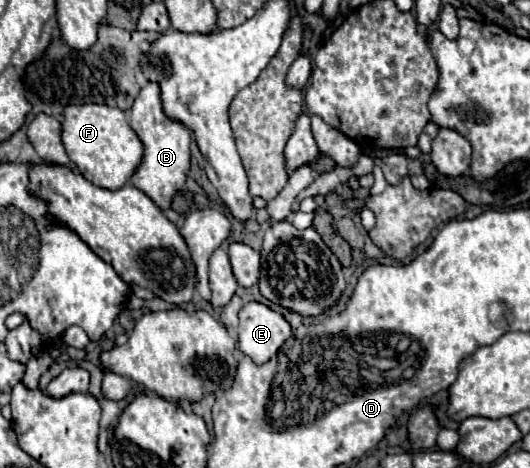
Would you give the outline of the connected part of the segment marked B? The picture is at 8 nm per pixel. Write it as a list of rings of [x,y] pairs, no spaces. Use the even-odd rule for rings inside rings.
[[[148,81],[146,87],[138,93],[130,109],[130,127],[136,131],[144,143],[144,159],[136,173],[132,175],[132,185],[144,191],[160,209],[168,209],[172,197],[184,187],[186,175],[190,169],[190,129],[174,119],[170,119],[162,109],[160,87],[154,81]]]

